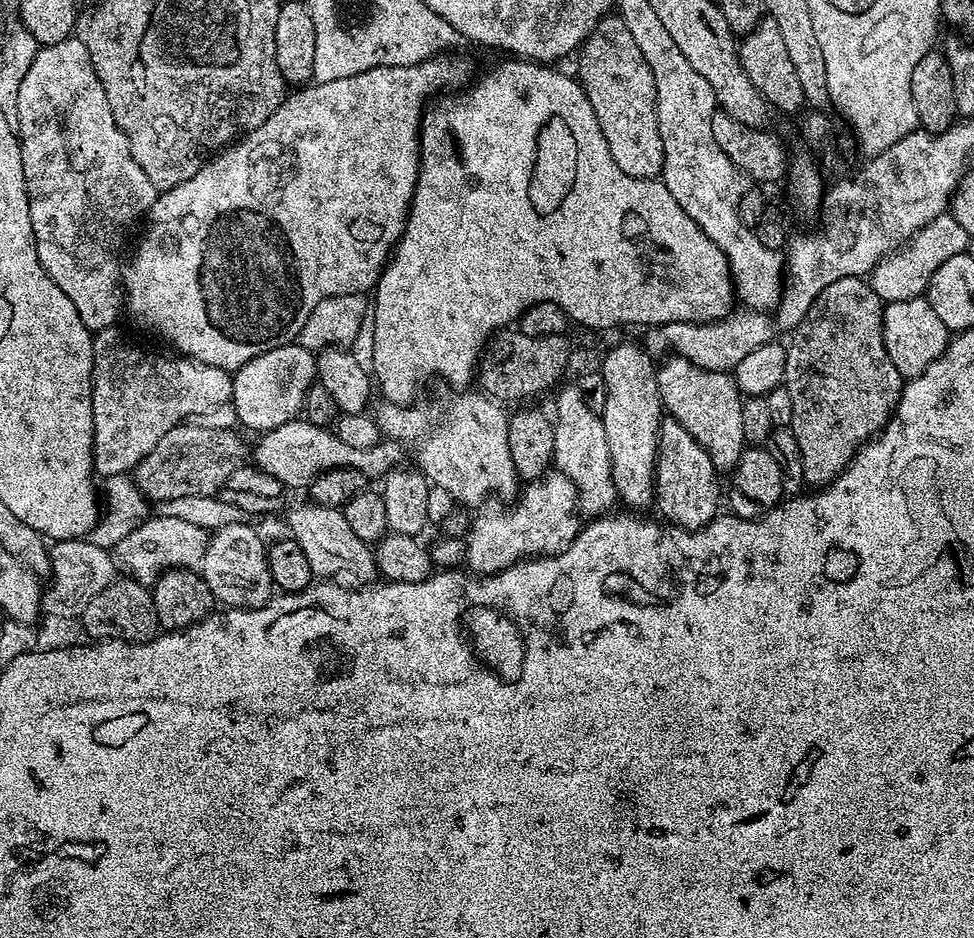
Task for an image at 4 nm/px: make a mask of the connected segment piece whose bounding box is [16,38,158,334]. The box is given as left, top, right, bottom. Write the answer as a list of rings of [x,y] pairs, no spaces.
[[[69,38],[37,47],[34,62],[30,62],[30,70],[26,70],[22,86],[18,86],[16,109],[22,174],[26,178],[38,260],[46,274],[54,278],[58,290],[74,302],[78,318],[82,318],[93,334],[111,328],[117,323],[120,312],[122,316],[122,292],[118,287],[122,280],[120,251],[132,227],[151,212],[158,195],[156,188],[150,178],[142,174],[142,166],[134,162],[130,142],[126,134],[122,134],[118,122],[114,122],[110,102],[106,102],[106,90],[102,90],[102,82],[98,82],[83,39]]]

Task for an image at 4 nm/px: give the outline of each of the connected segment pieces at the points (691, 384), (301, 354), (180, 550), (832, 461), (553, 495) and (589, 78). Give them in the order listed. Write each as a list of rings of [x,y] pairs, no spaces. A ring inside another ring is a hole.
[[[669,355],[657,367],[656,381],[665,413],[671,419],[682,422],[690,438],[694,438],[694,442],[710,454],[710,462],[714,462],[717,473],[731,473],[746,447],[742,426],[744,400],[735,375],[702,370],[686,358]]]
[[[293,342],[266,351],[265,354],[260,354],[257,358],[252,358],[250,362],[246,362],[240,368],[235,369],[232,378],[232,399],[230,403],[237,412],[239,423],[256,430],[258,434],[263,434],[295,419],[303,409],[307,390],[317,379],[316,359],[317,357],[313,351],[301,346],[298,342]]]
[[[151,515],[124,536],[114,547],[119,563],[131,571],[131,577],[140,585],[150,588],[165,568],[198,570],[205,560],[209,531],[182,518]]]
[[[858,276],[850,278],[840,278],[836,282],[830,283],[818,294],[818,298],[810,306],[806,317],[791,333],[792,341],[787,341],[786,347],[786,374],[784,375],[783,387],[790,394],[794,402],[794,418],[792,419],[792,433],[798,442],[798,450],[802,450],[802,474],[804,483],[808,486],[827,486],[843,472],[844,467],[850,463],[856,453],[868,443],[869,440],[880,435],[880,431],[888,425],[888,419],[892,417],[896,410],[896,404],[900,401],[900,395],[904,389],[905,377],[898,374],[898,366],[890,362],[890,354],[886,352],[884,345],[884,301],[878,298],[872,287],[869,286],[867,279]]]
[[[549,470],[540,479],[525,483],[519,498],[520,501],[513,508],[503,508],[500,505],[503,503],[500,502],[485,503],[472,516],[472,527],[466,537],[465,552],[466,568],[469,573],[483,577],[493,576],[495,572],[506,570],[522,559],[561,552],[580,532],[582,520],[576,507],[576,488],[570,482],[570,478],[566,478],[566,474],[562,474],[559,470]]]
[[[609,14],[588,35],[579,56],[580,85],[586,98],[590,98],[590,106],[594,106],[598,126],[602,126],[606,146],[610,146],[618,170],[634,178],[657,179],[664,170],[664,151],[662,134],[658,134],[656,83],[646,58],[642,58],[642,50],[638,50],[638,42],[634,42],[619,15]]]

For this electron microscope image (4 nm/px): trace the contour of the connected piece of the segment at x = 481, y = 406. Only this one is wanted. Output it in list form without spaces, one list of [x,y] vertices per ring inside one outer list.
[[[460,390],[452,394],[456,396],[450,397],[441,406],[440,412],[428,404],[419,404],[419,402],[409,405],[384,402],[381,408],[374,412],[374,419],[387,439],[399,441],[405,446],[413,444],[416,447],[417,462],[415,463],[419,471],[424,473],[431,487],[446,490],[452,501],[459,505],[480,506],[489,498],[504,498],[500,496],[512,494],[514,496],[518,490],[518,484],[516,488],[518,477],[514,458],[510,456],[509,413],[504,412],[505,405],[485,395],[483,391],[468,391],[472,390]]]

